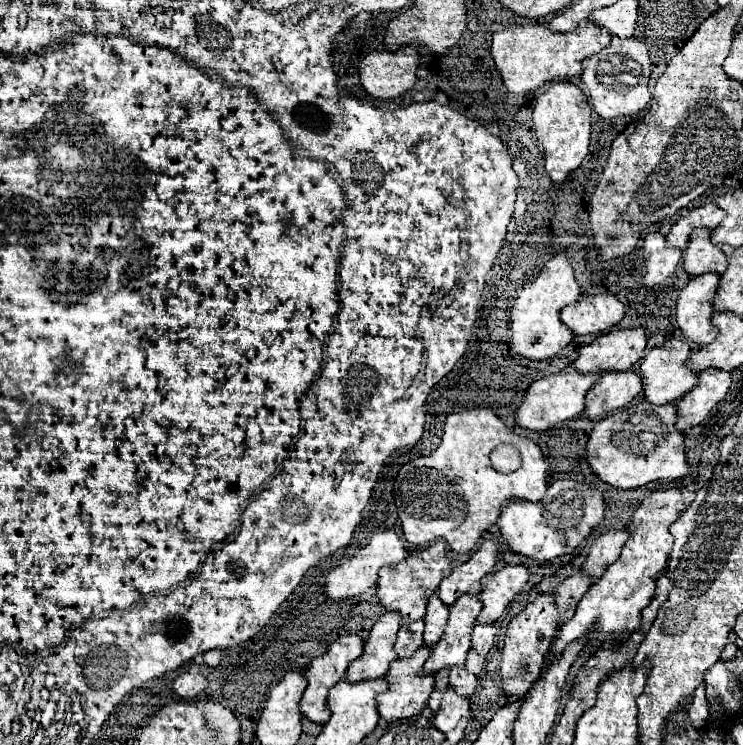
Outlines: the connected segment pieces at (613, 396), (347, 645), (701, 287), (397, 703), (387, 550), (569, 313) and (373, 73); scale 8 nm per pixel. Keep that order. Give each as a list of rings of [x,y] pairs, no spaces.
[[[633,371],[603,373],[585,397],[583,417],[597,419],[609,411],[627,407],[643,391],[643,381]]]
[[[345,635],[345,637],[339,637],[333,645],[329,645],[327,653],[321,655],[321,657],[315,657],[309,661],[309,665],[305,667],[305,679],[307,679],[307,689],[303,693],[303,699],[301,699],[301,713],[305,719],[309,719],[311,723],[327,723],[329,719],[329,711],[325,707],[325,701],[327,701],[327,693],[329,689],[341,681],[345,677],[345,671],[349,667],[349,661],[355,661],[363,651],[363,641],[359,635]]]
[[[715,273],[693,277],[677,299],[677,327],[681,329],[685,339],[703,347],[717,335],[717,329],[711,327],[711,317],[715,313],[711,299],[717,291],[717,285],[719,275]]]
[[[419,647],[413,657],[409,657],[409,659],[397,659],[397,661],[391,663],[391,667],[389,667],[389,671],[385,675],[389,687],[387,687],[385,693],[377,695],[377,711],[379,711],[381,719],[385,719],[387,723],[393,723],[393,721],[399,721],[399,719],[407,719],[407,717],[419,715],[425,709],[427,699],[429,699],[429,695],[433,691],[435,679],[433,679],[433,675],[423,677],[419,673],[421,673],[423,663],[427,661],[429,653],[431,653],[431,647]]]
[[[382,531],[373,533],[373,539],[357,549],[353,555],[347,557],[345,563],[337,565],[335,569],[331,569],[325,577],[325,595],[333,601],[339,599],[349,599],[349,597],[357,597],[361,593],[365,593],[369,587],[373,587],[377,583],[377,571],[383,565],[395,565],[399,563],[403,557],[407,557],[407,549],[403,547],[403,541],[393,533],[393,531]]]
[[[583,295],[575,305],[567,305],[561,311],[561,321],[575,333],[575,335],[601,335],[615,327],[625,315],[625,305],[615,295]]]
[[[403,47],[395,53],[375,51],[361,61],[359,79],[369,95],[395,99],[415,85],[417,69],[419,53],[415,47]]]

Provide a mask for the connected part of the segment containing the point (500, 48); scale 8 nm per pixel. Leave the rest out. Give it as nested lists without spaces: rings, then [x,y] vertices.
[[[591,21],[579,23],[571,33],[555,33],[544,24],[513,25],[493,35],[491,55],[507,89],[515,95],[527,95],[529,91],[539,89],[539,85],[581,75],[581,61],[599,53],[607,43],[611,43],[611,33]]]

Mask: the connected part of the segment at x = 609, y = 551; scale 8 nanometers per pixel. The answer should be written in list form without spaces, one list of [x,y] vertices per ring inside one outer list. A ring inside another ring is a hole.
[[[627,527],[625,529],[611,529],[607,533],[601,533],[591,545],[591,551],[587,555],[583,571],[593,575],[595,581],[597,581],[603,575],[603,571],[607,569],[607,565],[611,565],[619,559],[627,537],[629,537]]]

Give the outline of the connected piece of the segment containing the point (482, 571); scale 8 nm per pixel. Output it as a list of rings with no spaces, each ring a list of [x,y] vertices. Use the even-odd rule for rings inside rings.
[[[493,541],[481,543],[481,547],[469,557],[469,561],[455,567],[451,575],[441,581],[441,587],[437,591],[439,599],[447,607],[451,607],[461,595],[479,593],[481,577],[493,571],[495,561],[497,561],[497,545]]]

